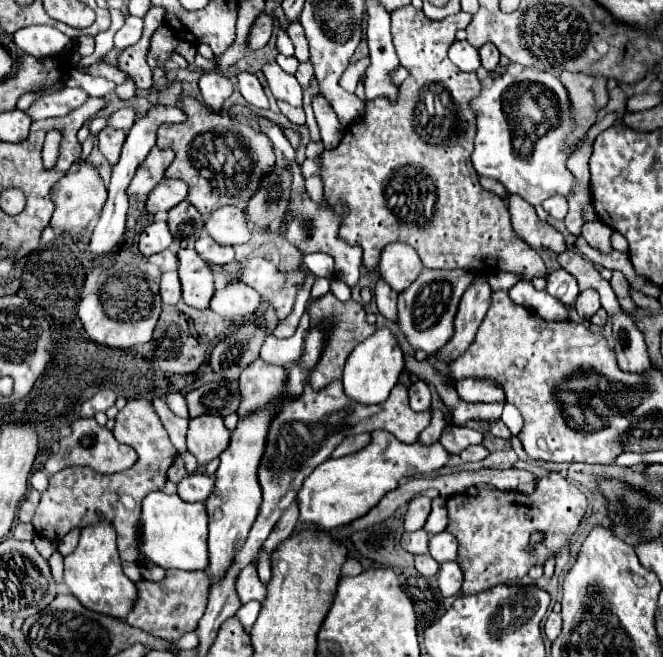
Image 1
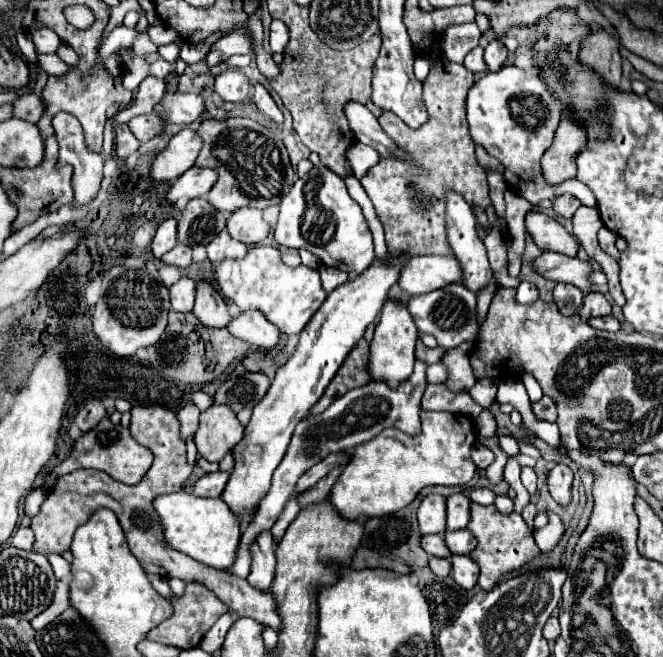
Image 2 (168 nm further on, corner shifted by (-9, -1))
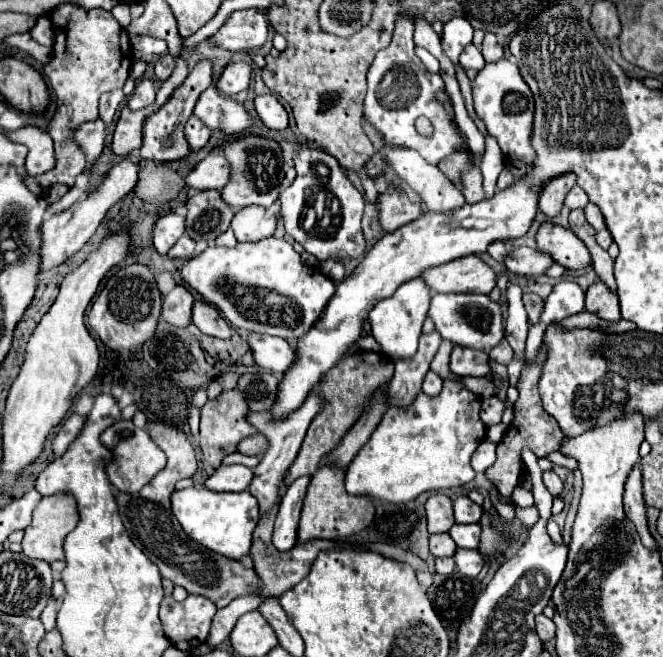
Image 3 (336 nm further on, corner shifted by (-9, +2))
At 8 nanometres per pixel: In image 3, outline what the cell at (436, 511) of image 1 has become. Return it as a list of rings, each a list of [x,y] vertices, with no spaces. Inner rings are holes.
[[[458,497],[454,501],[456,523],[478,523],[482,517],[482,507],[472,503],[468,497]]]

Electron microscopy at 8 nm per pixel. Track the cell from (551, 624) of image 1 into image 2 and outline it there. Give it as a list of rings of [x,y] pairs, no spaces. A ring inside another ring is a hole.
[[[552,616],[548,622],[546,622],[546,626],[544,626],[544,638],[546,640],[556,640],[558,636],[560,636],[560,622],[558,622],[558,618],[556,616]]]

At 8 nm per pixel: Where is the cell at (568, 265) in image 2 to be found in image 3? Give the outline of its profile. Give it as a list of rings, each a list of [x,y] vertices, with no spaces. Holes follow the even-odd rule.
[[[516,247],[504,259],[504,265],[508,271],[518,273],[518,275],[534,275],[534,277],[544,275],[544,271],[552,263],[554,261],[550,255],[536,251],[536,249],[530,249],[530,247]]]

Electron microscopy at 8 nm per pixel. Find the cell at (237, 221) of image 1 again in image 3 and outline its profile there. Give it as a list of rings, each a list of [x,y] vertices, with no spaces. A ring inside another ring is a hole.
[[[244,207],[234,215],[232,231],[238,241],[266,239],[276,231],[276,217],[264,207]]]

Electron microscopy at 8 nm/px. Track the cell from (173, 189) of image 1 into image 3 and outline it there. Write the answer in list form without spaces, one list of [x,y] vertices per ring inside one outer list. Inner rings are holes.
[[[212,151],[188,175],[186,185],[192,189],[222,189],[230,177],[230,163],[222,153]]]

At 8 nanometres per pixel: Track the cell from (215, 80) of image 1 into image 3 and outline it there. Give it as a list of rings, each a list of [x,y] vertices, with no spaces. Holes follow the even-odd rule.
[[[244,61],[228,63],[226,69],[222,71],[220,79],[218,79],[218,89],[224,95],[242,93],[250,85],[250,73],[252,73],[252,67],[248,63],[244,63]]]

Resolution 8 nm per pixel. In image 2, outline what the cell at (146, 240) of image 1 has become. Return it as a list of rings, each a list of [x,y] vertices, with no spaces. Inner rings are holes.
[[[168,218],[156,230],[156,236],[152,240],[152,254],[156,258],[162,258],[168,250],[176,246],[176,242],[178,242],[176,240],[176,218]]]

